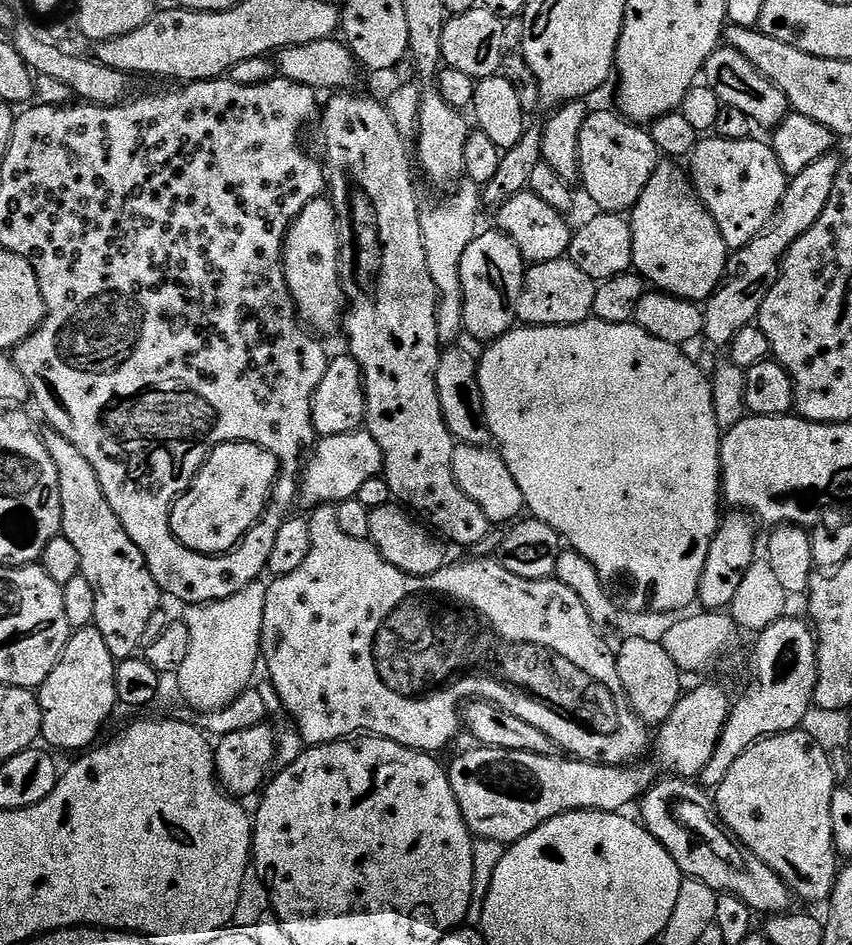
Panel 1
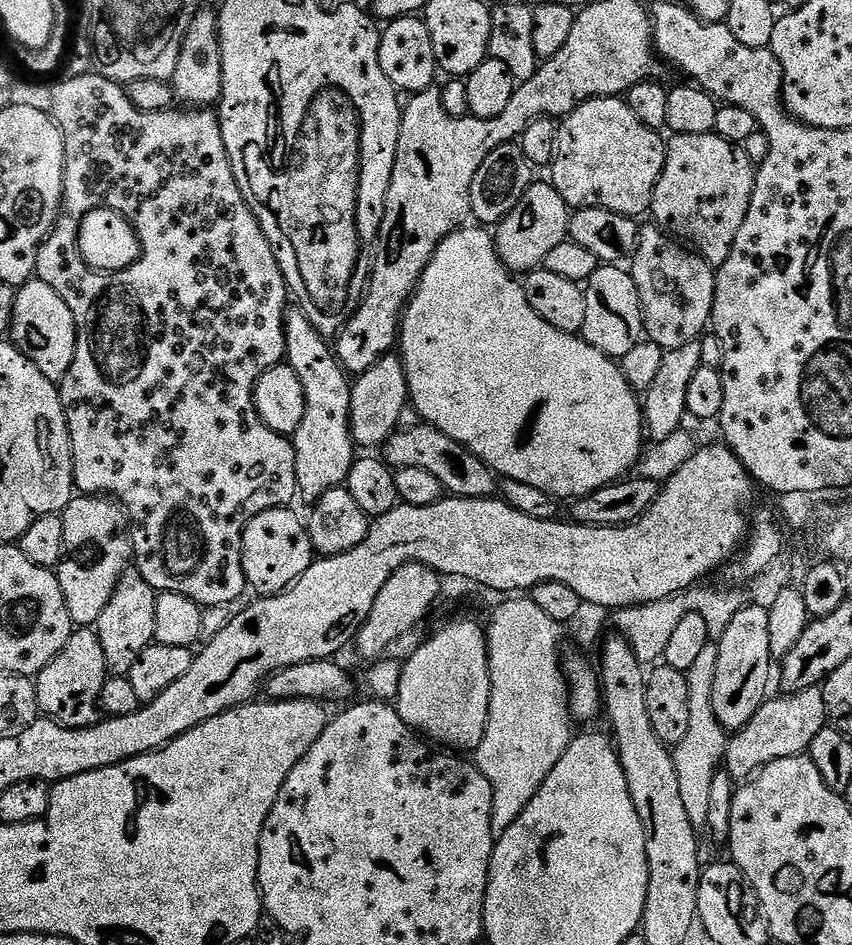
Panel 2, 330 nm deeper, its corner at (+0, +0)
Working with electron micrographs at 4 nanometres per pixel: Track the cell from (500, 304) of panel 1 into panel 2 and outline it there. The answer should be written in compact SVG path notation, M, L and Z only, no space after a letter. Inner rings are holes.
M533 182L526 194L522 194L518 206L514 206L514 210L510 210L510 214L494 228L496 249L509 272L527 274L541 267L546 254L568 239L569 215L568 204L552 183Z

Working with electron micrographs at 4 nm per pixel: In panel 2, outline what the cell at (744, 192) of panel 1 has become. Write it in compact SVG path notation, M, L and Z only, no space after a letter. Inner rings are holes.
M715 132L673 135L671 139L666 144L662 174L654 186L650 216L669 236L699 252L713 269L721 268L730 258L730 250L734 250L734 238L738 238L742 222L746 222L757 165L752 163L741 145L726 142L726 138L717 136Z

